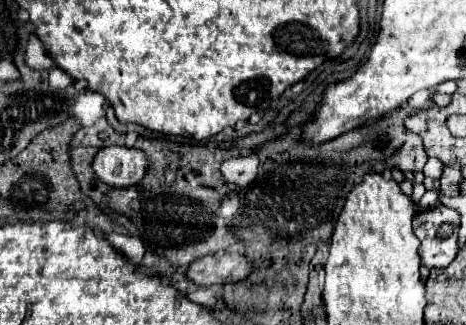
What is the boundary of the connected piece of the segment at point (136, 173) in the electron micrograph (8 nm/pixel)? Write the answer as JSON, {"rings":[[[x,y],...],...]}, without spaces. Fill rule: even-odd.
{"rings":[[[104,147],[98,151],[92,169],[112,187],[138,185],[148,171],[148,157],[142,149],[134,147]]]}

